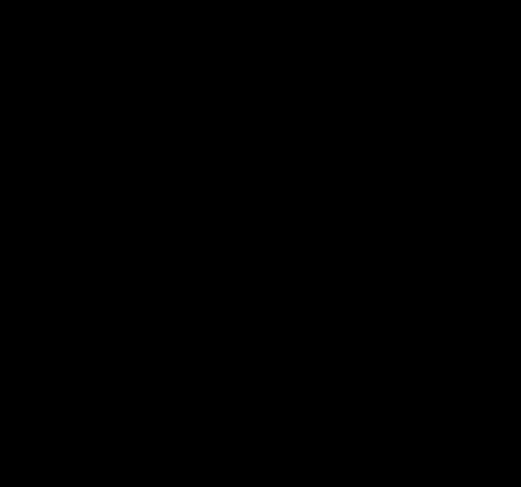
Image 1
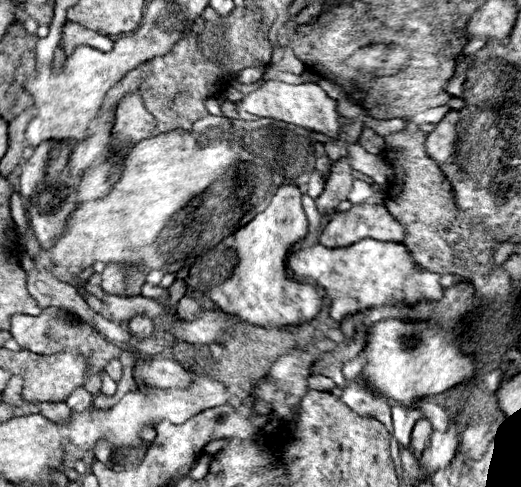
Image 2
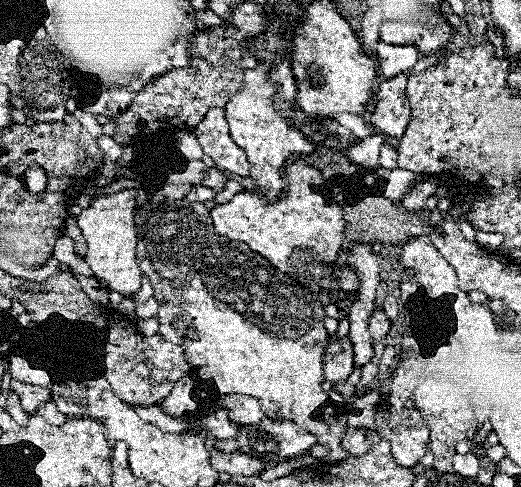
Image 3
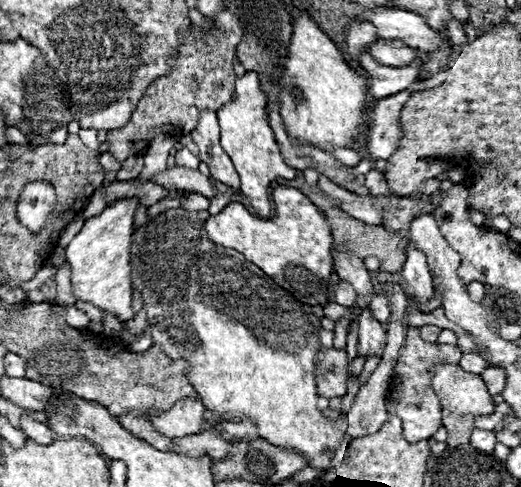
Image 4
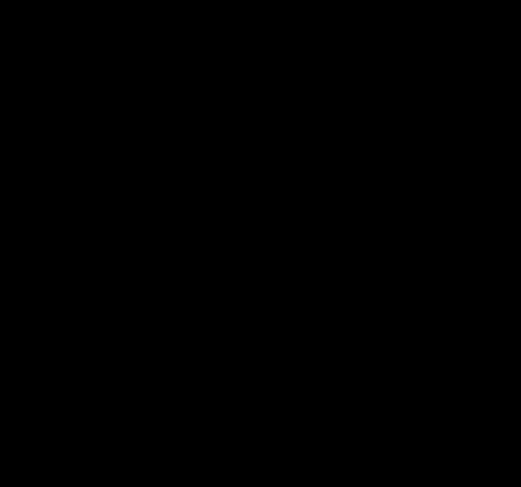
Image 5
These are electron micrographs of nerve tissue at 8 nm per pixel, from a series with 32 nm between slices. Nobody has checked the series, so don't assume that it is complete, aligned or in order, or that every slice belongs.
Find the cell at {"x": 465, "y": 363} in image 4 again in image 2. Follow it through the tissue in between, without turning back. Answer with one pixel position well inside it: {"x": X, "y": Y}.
{"x": 79, "y": 398}

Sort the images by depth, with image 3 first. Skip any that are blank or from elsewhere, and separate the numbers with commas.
3, 2, 4

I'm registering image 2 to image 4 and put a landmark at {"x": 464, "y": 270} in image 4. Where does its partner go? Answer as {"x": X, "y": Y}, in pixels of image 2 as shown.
{"x": 167, "y": 426}

